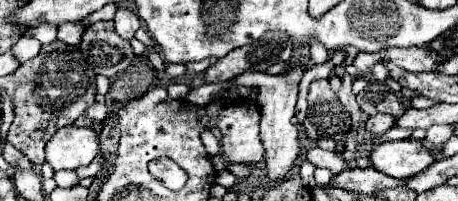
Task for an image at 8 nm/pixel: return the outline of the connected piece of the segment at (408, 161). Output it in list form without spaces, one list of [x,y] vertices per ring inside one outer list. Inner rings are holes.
[[[384,141],[368,151],[370,165],[390,177],[408,179],[434,163],[434,153],[420,141]]]

